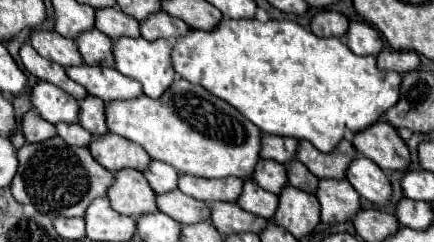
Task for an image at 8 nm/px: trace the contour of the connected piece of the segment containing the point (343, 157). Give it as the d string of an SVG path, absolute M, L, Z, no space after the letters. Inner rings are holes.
M307 140L299 142L297 148L297 160L301 160L311 174L315 174L317 178L333 178L333 180L341 180L347 174L347 168L351 164L351 160L355 160L357 150L351 144L351 140L341 140L339 148L331 154L323 154L317 152L317 148L313 148L313 144L309 144Z

